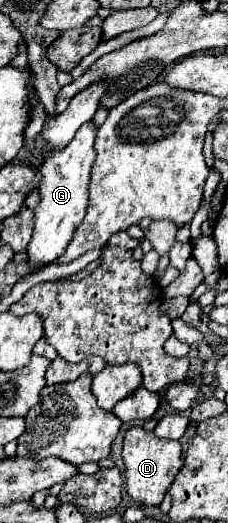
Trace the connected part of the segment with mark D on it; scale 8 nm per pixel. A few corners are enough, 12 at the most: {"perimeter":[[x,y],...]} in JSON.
{"perimeter":[[131,427],[127,493],[159,505],[183,467],[179,441]]}

